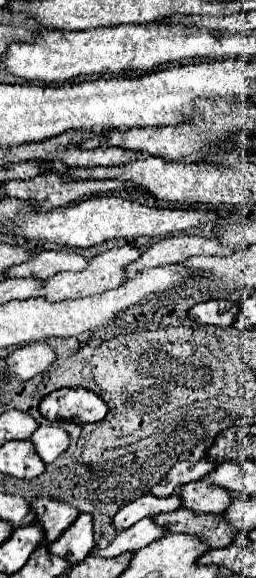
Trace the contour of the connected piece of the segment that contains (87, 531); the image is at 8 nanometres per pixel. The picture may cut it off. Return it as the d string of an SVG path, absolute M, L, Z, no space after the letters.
M83 512L79 518L61 534L59 540L49 544L47 548L57 554L67 558L69 562L81 562L95 546L93 538L93 516Z

